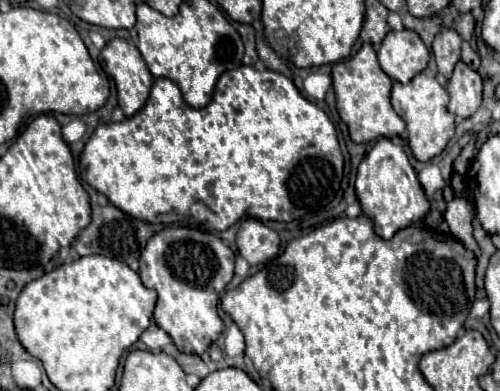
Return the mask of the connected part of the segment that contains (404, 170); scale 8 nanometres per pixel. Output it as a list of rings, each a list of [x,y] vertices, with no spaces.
[[[379,139],[363,157],[357,169],[355,191],[363,213],[373,219],[375,233],[383,239],[391,239],[399,229],[421,221],[429,211],[429,201],[415,169],[407,159],[407,153],[401,145],[391,143],[390,139]]]

